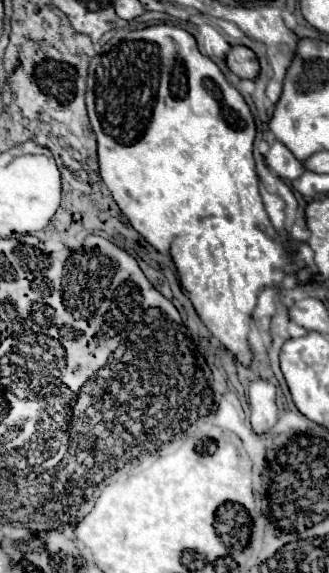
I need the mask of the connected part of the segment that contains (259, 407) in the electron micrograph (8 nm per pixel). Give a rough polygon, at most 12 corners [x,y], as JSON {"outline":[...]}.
{"outline":[[249,387],[251,425],[257,433],[277,423],[277,389]]}

